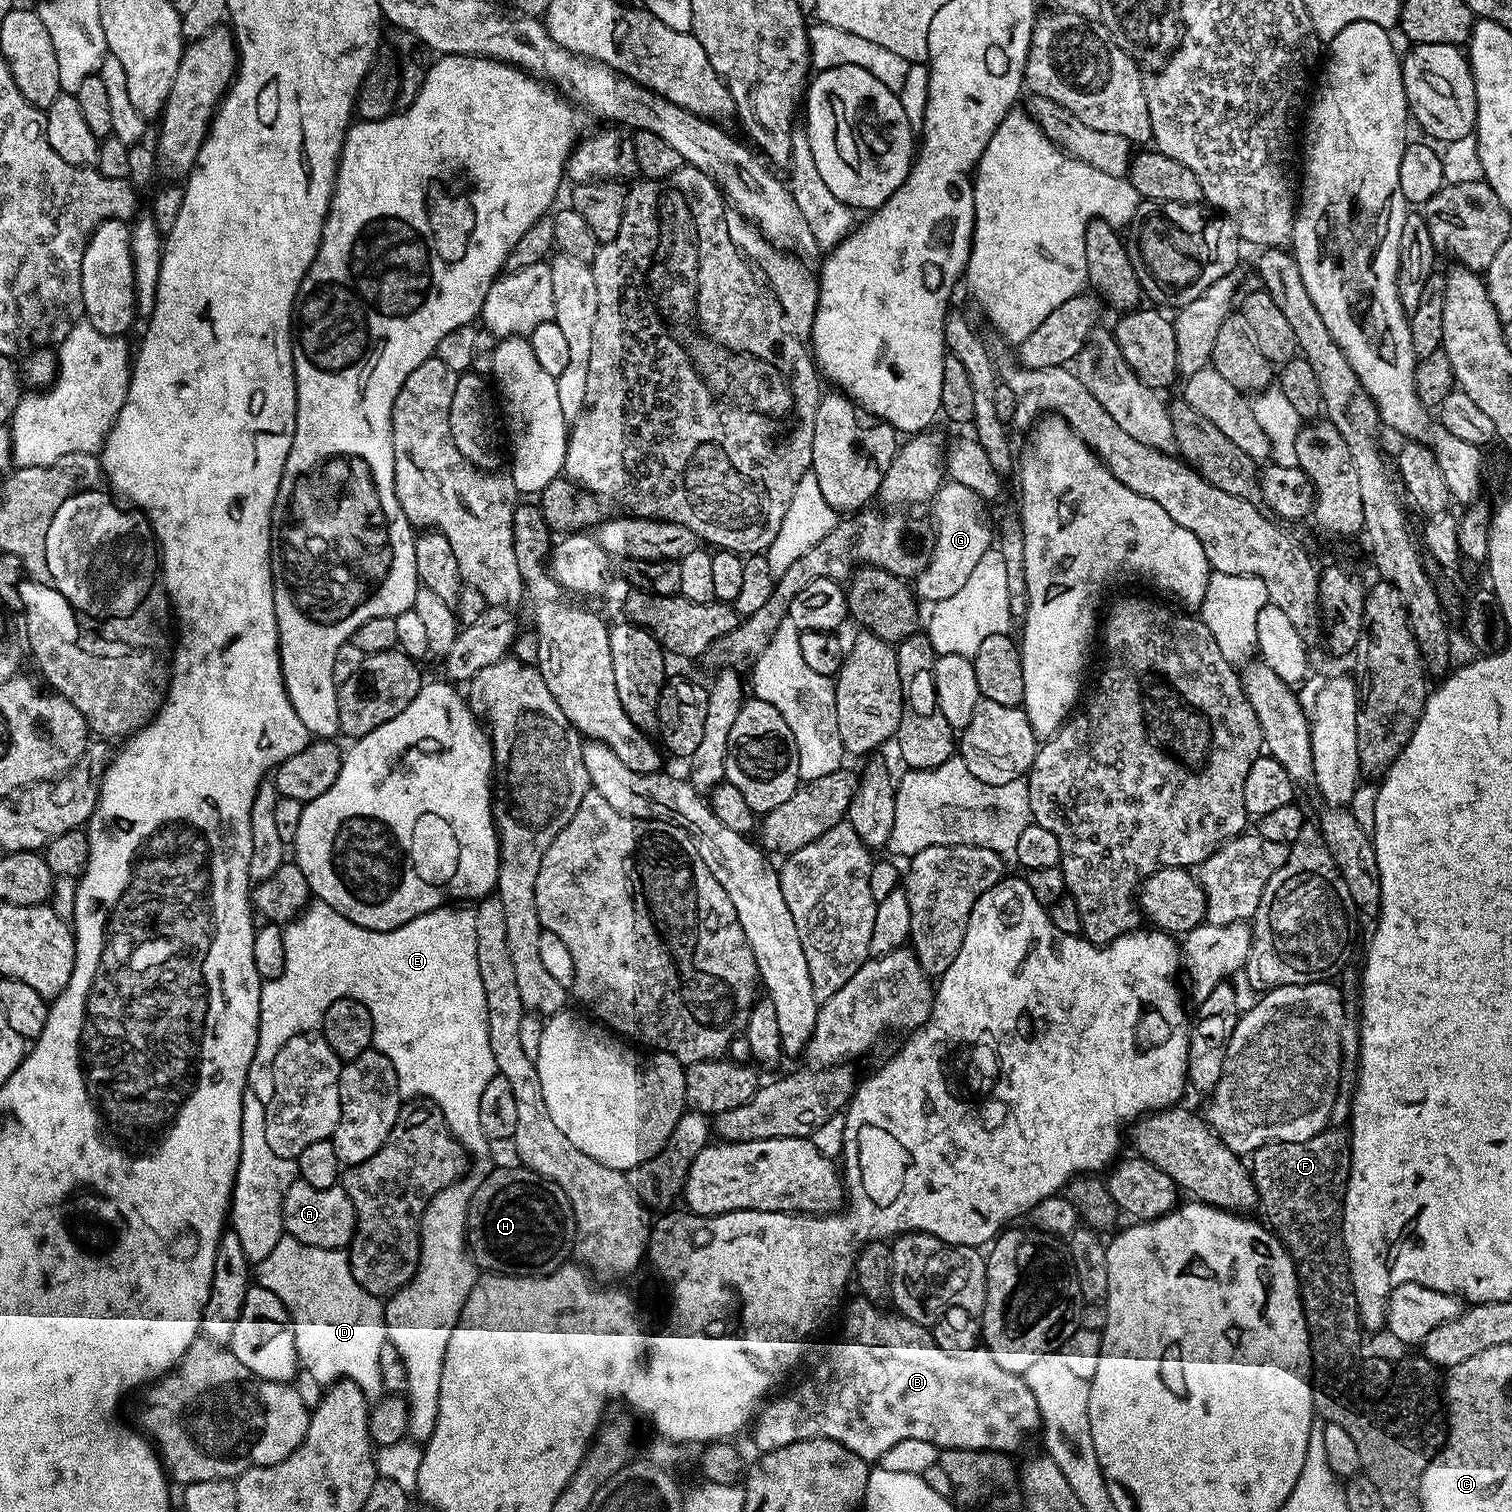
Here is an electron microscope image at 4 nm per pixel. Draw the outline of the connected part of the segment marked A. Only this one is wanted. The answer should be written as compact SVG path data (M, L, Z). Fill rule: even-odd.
M297 1178L290 1190L286 1190L282 1214L285 1233L293 1236L298 1242L306 1242L306 1246L344 1250L352 1243L352 1235L356 1229L354 1202L350 1202L343 1186L314 1190L310 1182Z

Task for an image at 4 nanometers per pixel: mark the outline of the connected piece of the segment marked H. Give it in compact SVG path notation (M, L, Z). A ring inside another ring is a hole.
M500 1168L477 1183L468 1207L467 1247L470 1255L485 1273L501 1276L549 1276L572 1256L572 1243L576 1237L574 1210L570 1198L553 1180L547 1180L529 1168Z

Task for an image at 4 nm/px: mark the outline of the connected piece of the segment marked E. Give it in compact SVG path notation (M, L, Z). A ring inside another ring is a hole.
M312 902L309 903L308 907L304 909L303 912L300 913L299 916L296 917L295 920L287 921L283 925L284 928L284 941L282 941L282 947L284 949L284 969L282 970L282 974L277 980L266 980L263 981L260 985L260 1021L258 1022L258 1046L254 1050L254 1058L250 1062L250 1070L248 1071L248 1083L246 1085L247 1091L254 1093L257 1098L262 1101L265 1105L270 1102L270 1098L274 1098L274 1082L272 1081L272 1063L274 1062L274 1058L278 1054L278 1050L282 1050L282 1046L286 1046L286 1042L290 1038L294 1038L295 1036L302 1036L305 1034L312 1034L317 1031L321 1027L324 1015L326 1014L326 1010L330 1007L330 1005L336 1001L341 1000L342 998L350 997L352 1000L357 1000L358 1002L362 1002L362 1006L366 1006L366 1010L370 1010L370 1018L372 1019L372 1048L375 1051L381 1052L382 1054L386 1054L386 1058L390 1058L390 1066L394 1066L394 1074L398 1074L398 1090L400 1091L401 1097L404 1098L423 1098L425 1101L431 1102L433 1104L437 1104L440 1108L440 1112L444 1116L444 1120L448 1124L448 1129L452 1131L454 1134L454 1138L458 1143L462 1145L465 1152L468 1153L469 1157L476 1158L476 1156L484 1156L488 1152L488 1147L490 1147L490 1141L488 1139L488 1135L486 1134L486 1130L482 1130L482 1122L478 1118L478 1102L482 1102L482 1090L486 1090L486 1086L490 1082L490 1078L494 1078L498 1075L496 1071L496 1063L494 1062L494 1053L490 1051L490 1030L488 1029L488 1011L486 1010L486 990L482 990L482 974L478 974L478 954L476 953L476 931L474 930L474 922L476 921L476 913L473 911L471 907L468 906L441 906L435 908L432 912L427 912L426 914L422 914L418 918L414 918L410 922L406 922L402 926L398 926L394 930L390 930L389 932L375 932L374 930L370 930L369 928L363 928L362 926L358 926L354 922L350 922L347 920L338 910L334 910L330 905L325 904L323 902Z

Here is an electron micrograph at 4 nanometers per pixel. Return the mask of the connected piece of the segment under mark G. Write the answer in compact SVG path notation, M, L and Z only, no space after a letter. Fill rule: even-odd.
M952 479L941 484L937 490L936 499L931 505L932 516L936 519L936 540L934 536L930 548L932 560L914 580L914 592L921 601L935 602L958 594L958 590L966 586L966 578L970 578L974 566L978 566L978 562L982 562L982 558L993 547L993 529L991 532L976 517L980 506L982 500L970 486L960 485Z

